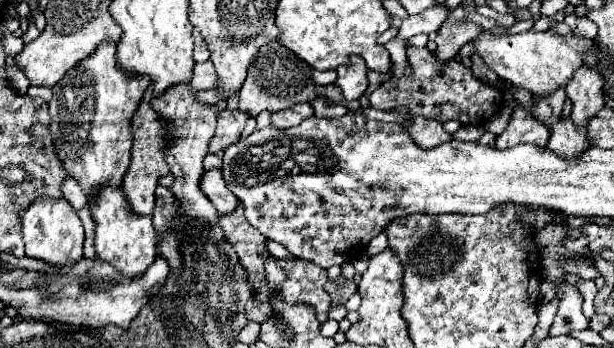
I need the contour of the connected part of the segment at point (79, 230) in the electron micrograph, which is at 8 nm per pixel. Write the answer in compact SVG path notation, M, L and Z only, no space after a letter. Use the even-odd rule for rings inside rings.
M42 196L32 202L32 206L22 216L22 234L26 244L26 254L32 258L40 258L50 264L72 264L82 258L82 244L84 244L84 228L70 206L68 200L48 198Z

